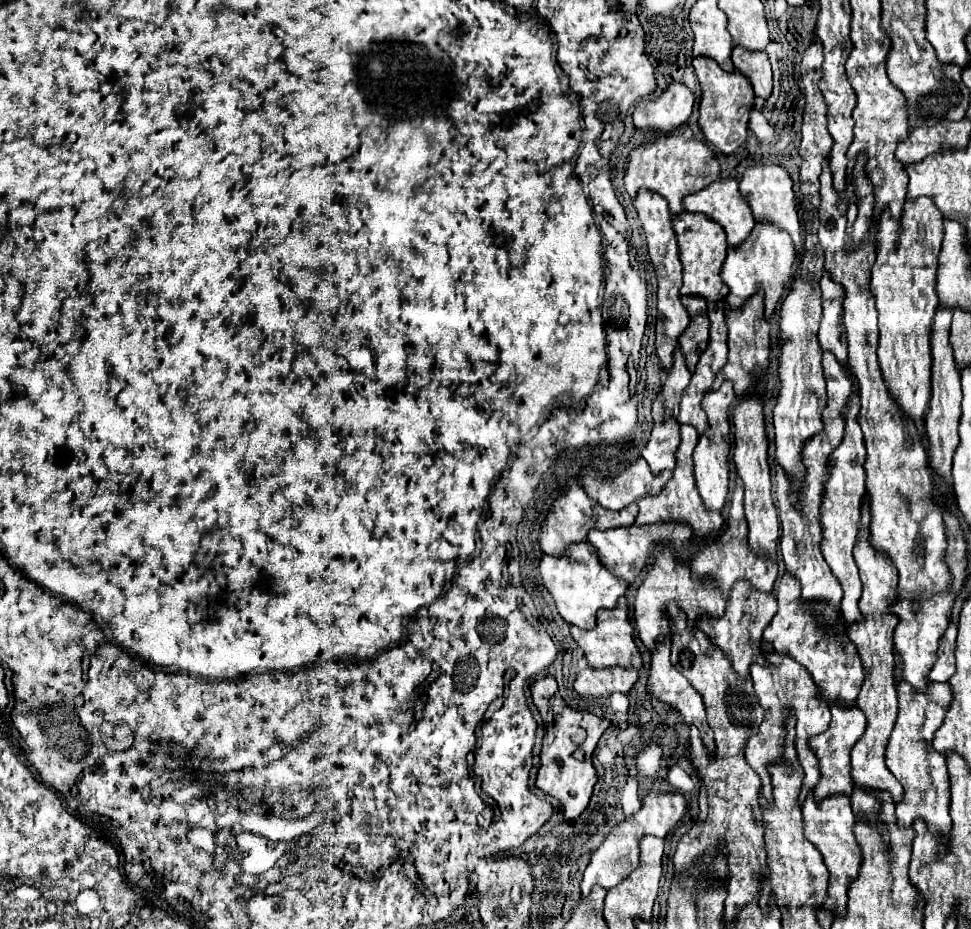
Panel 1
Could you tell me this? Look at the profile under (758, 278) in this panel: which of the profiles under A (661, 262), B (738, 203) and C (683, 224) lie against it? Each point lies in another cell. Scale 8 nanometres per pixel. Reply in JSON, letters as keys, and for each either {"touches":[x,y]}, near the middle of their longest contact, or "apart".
{"A":"apart","B":{"touches":[745,239]},"C":{"touches":[722,278]}}

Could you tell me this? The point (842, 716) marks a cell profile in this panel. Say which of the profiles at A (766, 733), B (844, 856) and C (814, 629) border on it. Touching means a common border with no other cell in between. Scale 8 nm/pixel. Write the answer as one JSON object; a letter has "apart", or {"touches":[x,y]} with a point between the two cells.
{"A":{"touches":[814,751]},"B":{"touches":[828,796]},"C":{"touches":[841,706]}}

